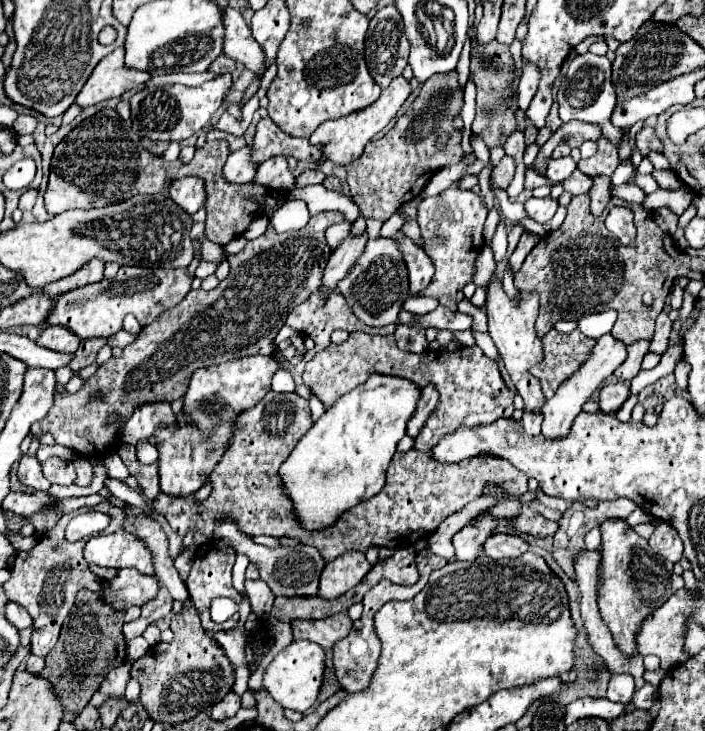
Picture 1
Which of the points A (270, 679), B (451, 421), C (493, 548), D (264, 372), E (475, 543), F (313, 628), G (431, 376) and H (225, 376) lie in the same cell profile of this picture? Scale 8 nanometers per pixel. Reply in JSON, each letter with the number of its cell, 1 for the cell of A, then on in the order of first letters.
{"A":1,"B":2,"C":3,"D":4,"E":5,"F":6,"G":2,"H":4}

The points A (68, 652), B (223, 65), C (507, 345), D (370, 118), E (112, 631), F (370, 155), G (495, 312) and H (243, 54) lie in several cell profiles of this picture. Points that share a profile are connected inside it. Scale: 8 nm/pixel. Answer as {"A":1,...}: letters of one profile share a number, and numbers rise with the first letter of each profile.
{"A":1,"B":2,"C":3,"D":4,"E":1,"F":5,"G":3,"H":6}

